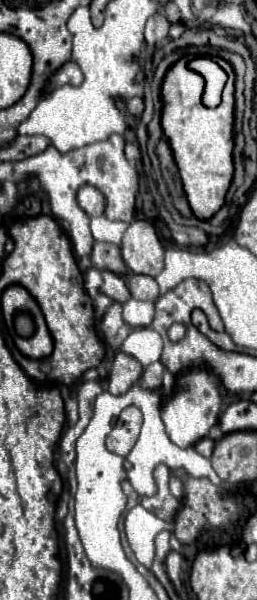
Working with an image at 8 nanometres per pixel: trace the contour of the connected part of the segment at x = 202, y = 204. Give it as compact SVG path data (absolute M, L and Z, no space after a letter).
M179 59L165 75L161 99L163 115L161 125L171 145L175 163L179 167L187 201L197 219L211 219L225 203L227 189L233 179L233 85L223 89L223 101L219 107L209 109L201 103L203 77L187 67L187 59Z

